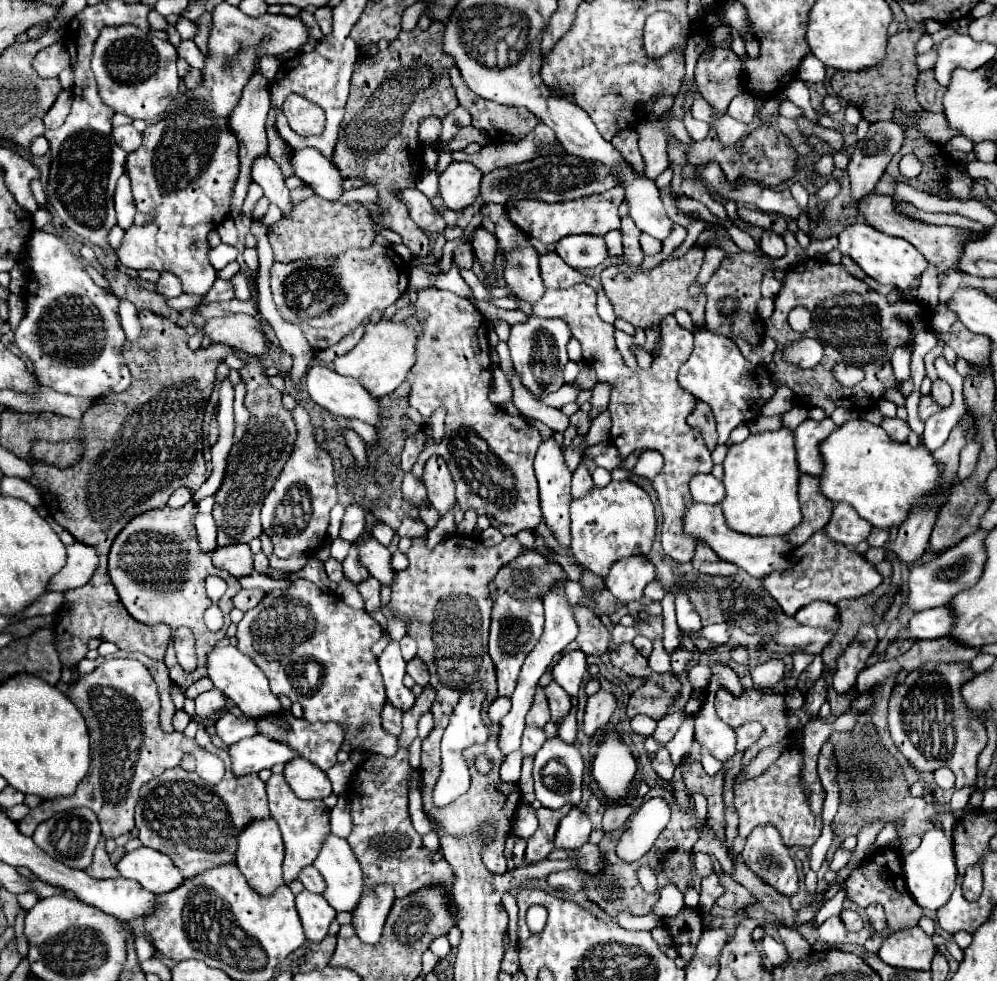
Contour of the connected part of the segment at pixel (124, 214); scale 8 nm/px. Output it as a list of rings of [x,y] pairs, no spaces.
[[[124,173],[118,179],[116,193],[114,193],[114,203],[116,203],[116,219],[122,229],[128,229],[134,223],[134,199],[132,199],[132,187],[130,187],[130,177]]]

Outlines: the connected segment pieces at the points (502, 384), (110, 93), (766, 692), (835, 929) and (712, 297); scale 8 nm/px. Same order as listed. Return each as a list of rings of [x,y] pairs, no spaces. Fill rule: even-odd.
[[[494,373],[494,381],[492,381],[492,389],[490,389],[490,401],[494,401],[496,405],[504,405],[512,399],[512,387],[508,383],[508,379],[504,375],[498,377],[498,373]]]
[[[120,25],[102,29],[94,45],[92,71],[98,83],[98,93],[110,109],[132,119],[154,121],[178,95],[180,77],[176,61],[178,55],[170,41],[138,31],[134,25]]]
[[[757,685],[753,686],[753,689],[745,689],[740,697],[735,697],[726,691],[726,689],[718,689],[716,693],[716,713],[718,717],[728,723],[730,727],[738,727],[742,723],[748,723],[748,721],[758,721],[764,725],[764,731],[760,735],[760,740],[754,743],[750,749],[744,751],[744,761],[742,761],[742,767],[752,759],[756,757],[756,753],[762,749],[762,747],[769,747],[778,743],[780,739],[788,737],[790,731],[786,731],[786,705],[784,705],[784,697],[782,694],[774,691],[773,688],[761,688]]]
[[[834,915],[830,919],[826,919],[820,927],[818,927],[818,935],[820,941],[812,947],[816,951],[822,951],[826,947],[832,945],[864,945],[864,941],[874,933],[874,929],[870,927],[870,931],[860,931],[860,933],[852,933],[846,929],[846,925],[842,923],[840,915]]]
[[[787,230],[784,234],[786,243],[786,254],[780,259],[772,259],[766,256],[762,251],[758,253],[730,253],[726,255],[726,259],[720,263],[720,267],[716,269],[716,273],[710,277],[710,281],[706,283],[706,323],[708,323],[708,331],[712,331],[714,335],[722,335],[722,337],[740,337],[744,341],[748,341],[750,345],[760,345],[762,341],[762,333],[764,331],[764,323],[760,319],[760,315],[756,313],[756,303],[760,299],[760,281],[762,281],[762,273],[764,269],[786,269],[790,270],[794,265],[800,263],[800,259],[808,259],[815,257],[815,253],[826,255],[828,253],[828,244],[836,244],[838,238],[833,235],[821,240],[815,239],[810,243],[808,248],[802,249],[797,243],[795,234]]]

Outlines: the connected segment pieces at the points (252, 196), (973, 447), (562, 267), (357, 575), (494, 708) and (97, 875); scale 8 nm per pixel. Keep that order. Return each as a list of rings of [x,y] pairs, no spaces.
[[[252,183],[252,185],[250,185],[250,193],[246,195],[244,215],[248,215],[248,217],[250,217],[250,213],[252,213],[252,207],[254,207],[254,203],[256,203],[260,197],[262,197],[262,187],[260,187],[260,185],[256,185],[256,183]]]
[[[968,443],[962,453],[960,453],[960,469],[958,469],[958,479],[966,479],[974,467],[976,467],[976,461],[978,461],[978,451],[980,451],[980,445],[976,443]]]
[[[548,251],[540,257],[540,273],[544,279],[546,287],[570,287],[576,283],[582,283],[586,279],[586,275],[582,275],[580,271],[572,269],[570,265],[566,265],[566,261],[562,261],[562,257],[556,251]]]
[[[354,547],[350,549],[350,553],[348,553],[346,559],[344,559],[344,575],[350,577],[350,579],[356,581],[356,583],[362,583],[362,581],[370,579],[368,569],[364,569],[364,567],[360,565],[360,561],[358,561],[358,549],[354,549]]]
[[[498,697],[490,707],[488,707],[488,717],[492,723],[500,723],[502,717],[510,711],[510,697]]]
[[[100,837],[98,845],[96,845],[96,851],[94,851],[94,863],[90,865],[90,869],[86,869],[86,873],[94,879],[112,879],[112,877],[118,877],[118,869],[112,865],[108,853],[106,853],[106,839]]]

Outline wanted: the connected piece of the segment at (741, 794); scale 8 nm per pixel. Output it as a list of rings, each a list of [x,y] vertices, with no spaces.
[[[794,747],[788,753],[782,753],[762,775],[734,785],[734,805],[740,815],[740,827],[738,827],[740,837],[746,837],[758,825],[774,825],[788,847],[798,845],[808,849],[814,845],[814,841],[822,833],[822,819],[816,819],[810,813],[808,799],[798,785],[800,767],[802,767],[802,755],[800,749]]]

